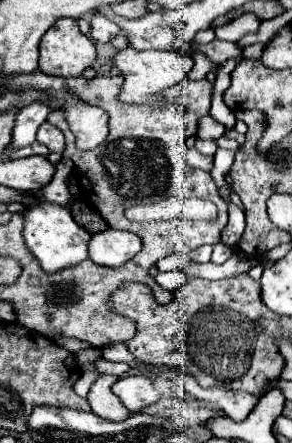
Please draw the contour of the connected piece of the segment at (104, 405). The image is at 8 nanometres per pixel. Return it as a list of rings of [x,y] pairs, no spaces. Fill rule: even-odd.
[[[104,375],[92,385],[92,389],[88,393],[88,403],[92,405],[92,411],[110,421],[122,421],[130,415],[130,411],[118,399],[114,399],[112,385],[116,381],[118,381],[118,377]]]

